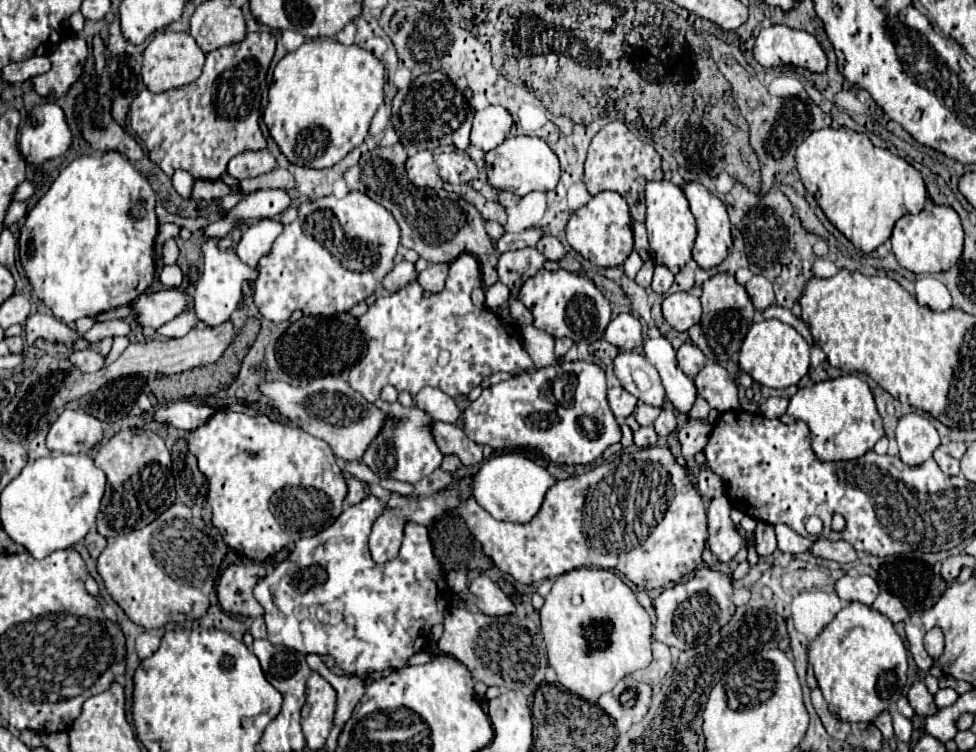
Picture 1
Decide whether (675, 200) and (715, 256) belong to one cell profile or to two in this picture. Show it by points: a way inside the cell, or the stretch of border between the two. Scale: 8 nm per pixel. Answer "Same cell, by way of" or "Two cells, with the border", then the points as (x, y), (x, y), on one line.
Two cells, with the border (682, 187), (683, 191), (685, 192), (687, 201), (689, 202), (691, 211), (695, 216), (696, 224), (698, 227), (697, 238), (692, 250), (692, 261)

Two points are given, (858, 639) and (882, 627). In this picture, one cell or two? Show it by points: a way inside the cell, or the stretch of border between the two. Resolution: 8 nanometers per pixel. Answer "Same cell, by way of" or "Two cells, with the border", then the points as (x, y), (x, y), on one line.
Same cell, by way of (874, 639)

